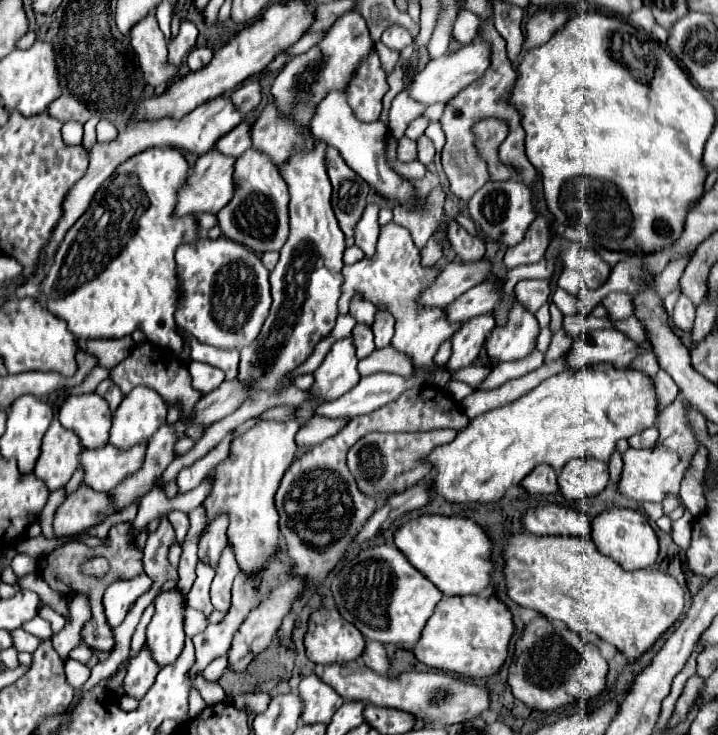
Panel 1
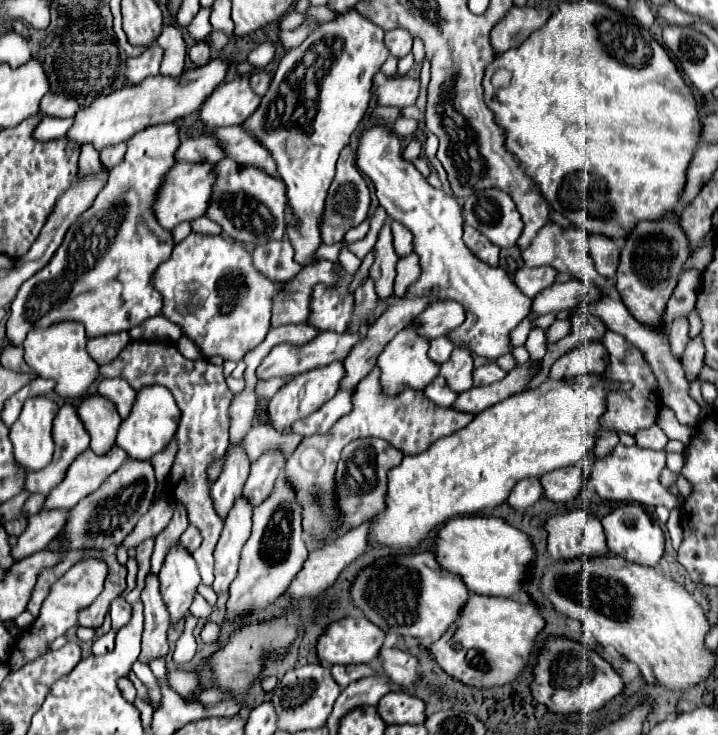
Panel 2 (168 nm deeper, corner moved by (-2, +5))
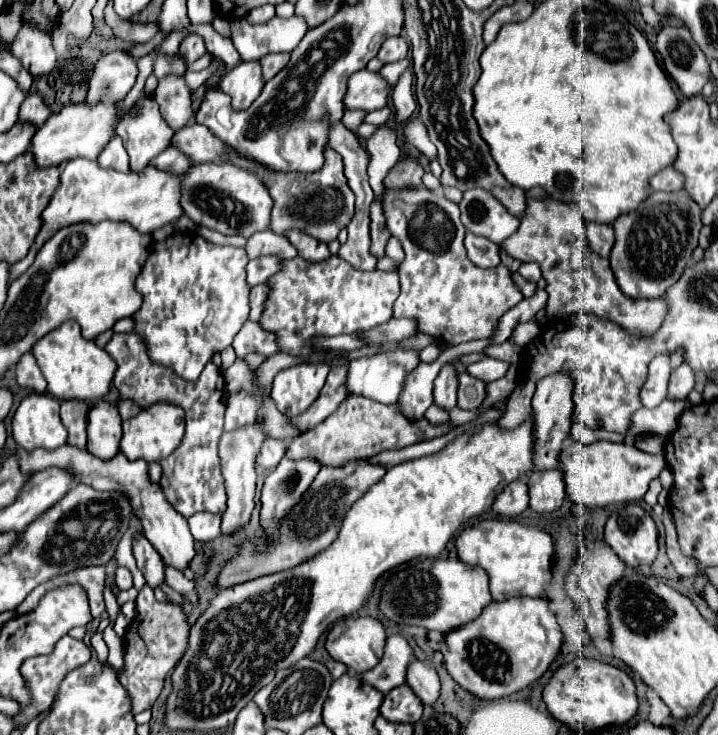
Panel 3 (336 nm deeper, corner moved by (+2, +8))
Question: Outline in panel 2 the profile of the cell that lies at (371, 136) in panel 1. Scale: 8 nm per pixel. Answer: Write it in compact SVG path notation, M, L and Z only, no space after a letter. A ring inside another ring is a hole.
M372 126L368 130L364 130L360 134L360 144L358 144L358 166L360 170L370 176L370 180L376 186L376 196L380 200L380 206L386 208L388 218L396 220L400 224L404 224L412 236L414 236L414 252L420 256L420 268L422 274L420 278L408 286L406 290L406 298L422 298L422 296L434 296L436 300L454 300L460 302L464 306L466 318L464 322L454 328L448 330L448 338L454 342L456 348L466 346L472 354L478 354L482 358L488 360L496 360L502 354L510 352L510 344L508 344L508 334L510 330L530 314L530 304L532 300L520 292L520 288L512 282L512 278L502 270L502 268L494 268L488 266L484 262L480 262L470 248L462 242L462 208L456 202L454 196L448 196L442 190L432 188L426 178L414 168L414 164L406 162L400 154L400 142L398 138L390 132L388 126Z

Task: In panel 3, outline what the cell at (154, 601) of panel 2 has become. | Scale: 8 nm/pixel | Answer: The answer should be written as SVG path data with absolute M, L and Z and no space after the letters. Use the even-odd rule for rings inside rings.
M138 537L134 541L134 557L138 569L144 573L146 585L156 589L164 585L164 563L160 555L154 551L154 547L148 543L148 539Z

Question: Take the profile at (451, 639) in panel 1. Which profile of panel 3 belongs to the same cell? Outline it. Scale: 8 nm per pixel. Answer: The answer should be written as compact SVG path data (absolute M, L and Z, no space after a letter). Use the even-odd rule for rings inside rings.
M516 597L516 599L506 599L506 601L492 601L480 617L476 617L472 623L466 623L464 627L458 627L444 637L444 665L452 679L472 695L480 699L498 699L512 695L516 691L526 689L532 681L540 679L554 657L558 655L562 645L562 633L558 627L558 621L554 613L548 609L548 601L540 597Z

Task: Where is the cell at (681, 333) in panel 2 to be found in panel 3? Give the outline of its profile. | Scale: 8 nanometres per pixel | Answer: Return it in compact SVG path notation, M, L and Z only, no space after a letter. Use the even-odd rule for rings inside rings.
M656 355L656 359L652 359L650 371L648 371L648 381L640 393L644 407L656 407L664 401L664 397L668 395L670 371L672 371L670 355Z

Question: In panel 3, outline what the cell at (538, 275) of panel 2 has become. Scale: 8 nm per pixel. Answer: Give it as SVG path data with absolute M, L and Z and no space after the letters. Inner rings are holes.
M522 263L522 265L520 265L520 269L518 269L518 273L520 273L524 279L532 281L532 283L538 283L538 281L540 281L540 277L542 277L540 267L538 267L536 263Z

